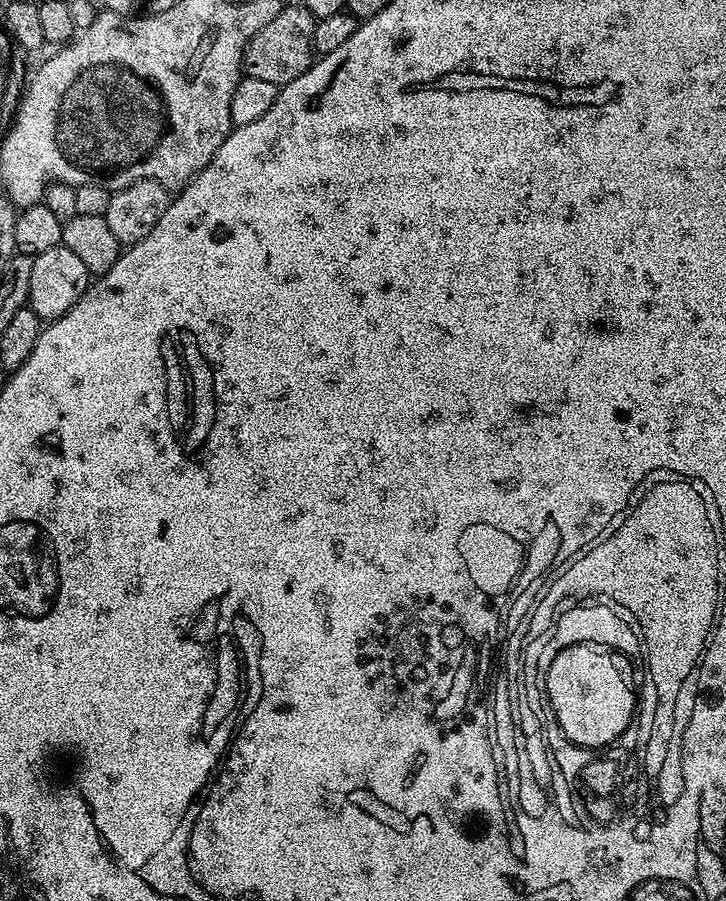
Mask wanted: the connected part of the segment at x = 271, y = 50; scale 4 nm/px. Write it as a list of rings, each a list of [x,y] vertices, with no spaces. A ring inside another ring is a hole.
[[[289,3],[267,26],[262,26],[244,51],[242,72],[250,78],[262,78],[265,82],[274,82],[277,86],[289,84],[298,74],[302,74],[314,62],[312,39],[317,19],[308,12],[308,9],[299,3]]]

